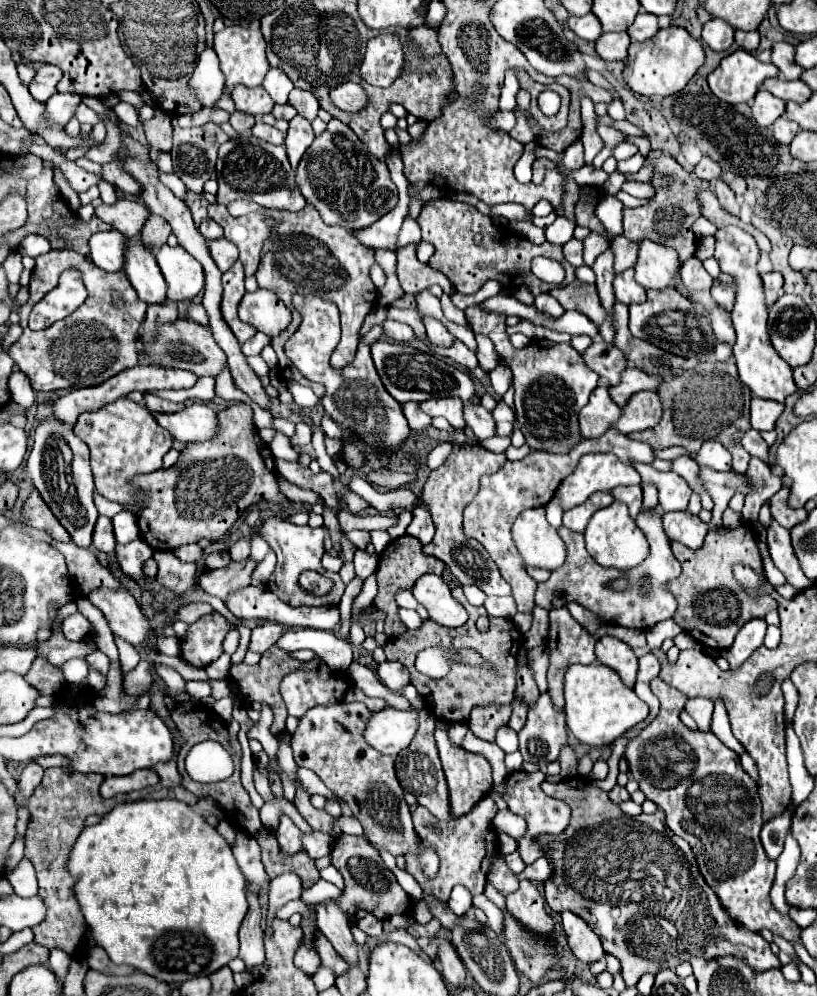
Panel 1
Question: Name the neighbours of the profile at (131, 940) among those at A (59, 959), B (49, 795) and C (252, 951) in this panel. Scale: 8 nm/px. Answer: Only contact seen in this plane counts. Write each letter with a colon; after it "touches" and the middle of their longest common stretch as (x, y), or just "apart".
A: apart
B: touches (75, 879)
C: touches (242, 922)

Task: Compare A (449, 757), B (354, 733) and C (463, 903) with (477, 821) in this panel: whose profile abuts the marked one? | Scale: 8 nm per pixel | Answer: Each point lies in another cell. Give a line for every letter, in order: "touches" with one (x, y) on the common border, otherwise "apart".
A: touches (470, 808)
B: touches (425, 847)
C: touches (463, 886)

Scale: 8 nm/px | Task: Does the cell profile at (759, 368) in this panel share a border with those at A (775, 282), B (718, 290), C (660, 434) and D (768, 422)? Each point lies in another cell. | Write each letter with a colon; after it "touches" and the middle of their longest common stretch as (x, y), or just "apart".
A: touches (764, 292)
B: touches (733, 297)
C: touches (740, 376)
D: touches (767, 399)

